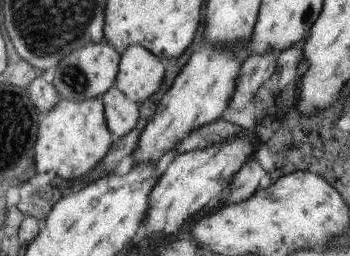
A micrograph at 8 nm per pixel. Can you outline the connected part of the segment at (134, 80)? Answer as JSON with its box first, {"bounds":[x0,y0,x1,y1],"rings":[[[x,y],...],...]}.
{"bounds":[116,45,165,103],"rings":[[[144,45],[128,47],[121,55],[116,86],[130,100],[138,103],[146,101],[160,90],[164,82],[165,62]]]}

